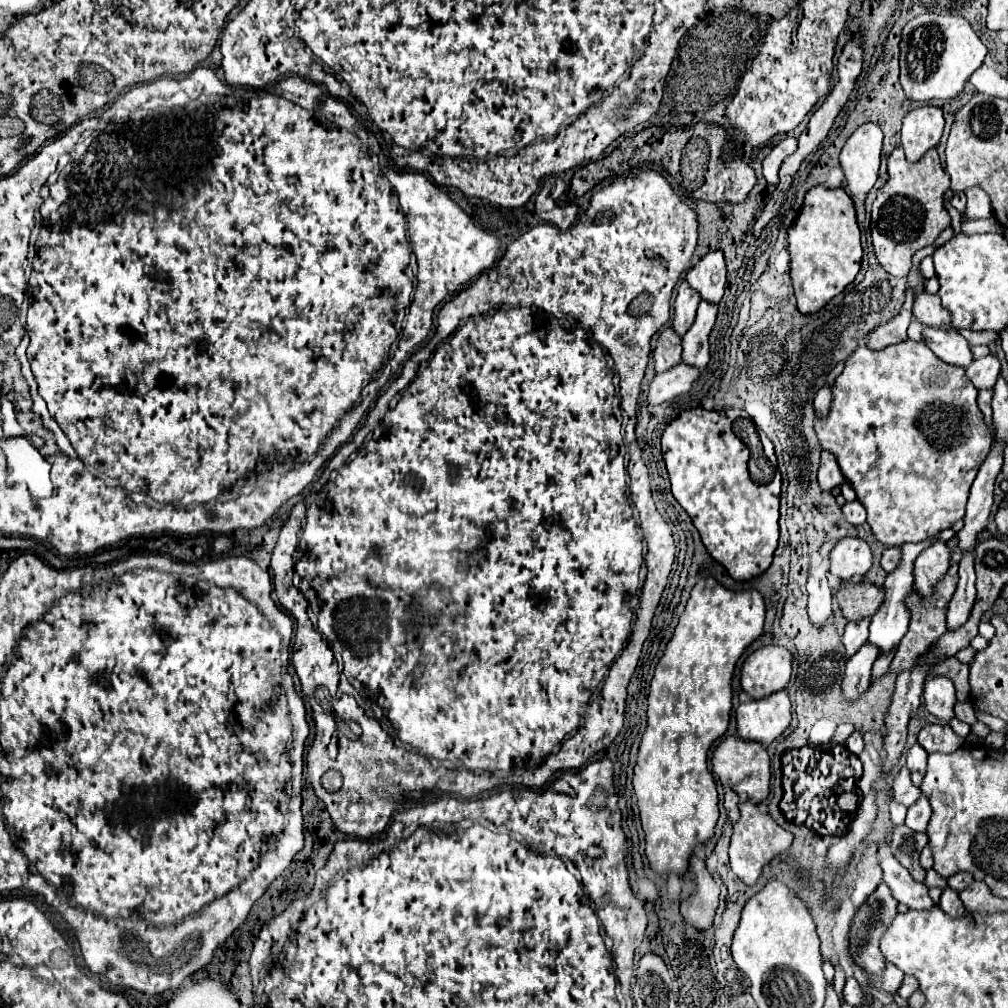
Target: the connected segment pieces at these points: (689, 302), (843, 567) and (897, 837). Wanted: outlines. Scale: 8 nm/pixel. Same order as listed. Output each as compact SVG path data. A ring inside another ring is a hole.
M684 280L678 288L678 296L674 300L674 320L672 320L672 328L684 336L690 326L694 324L696 318L696 308L700 304L700 294L696 290L690 288L690 284Z
M842 538L830 552L830 572L842 580L858 580L872 566L870 546L860 538Z
M906 824L894 826L892 840L890 840L890 852L892 856L910 872L910 876L918 882L924 880L924 870L918 864L918 854L926 846L928 836L910 830Z

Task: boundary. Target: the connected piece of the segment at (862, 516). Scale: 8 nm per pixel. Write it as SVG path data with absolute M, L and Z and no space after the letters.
M858 500L846 502L846 504L842 506L842 512L844 512L846 520L848 520L850 524L854 524L854 526L860 526L862 522L866 522L866 508L864 508Z

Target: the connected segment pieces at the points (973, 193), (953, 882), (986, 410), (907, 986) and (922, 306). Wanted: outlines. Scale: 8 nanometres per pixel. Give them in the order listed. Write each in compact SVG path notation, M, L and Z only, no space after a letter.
M974 186L974 188L968 188L966 190L966 196L968 196L968 206L966 206L966 216L970 220L978 220L978 218L990 218L992 216L992 204L990 204L990 196Z
M956 872L954 876L948 878L948 888L960 892L960 890L964 890L970 882L972 882L972 874L970 874L970 872Z
M982 390L978 394L978 406L984 414L984 422L988 424L988 428L992 428L992 408L990 408L990 402L992 402L992 390Z
M904 976L904 982L902 982L898 994L900 994L902 998L910 998L910 994L912 994L916 988L918 988L918 980L916 980L914 976Z
M918 294L912 312L924 326L950 326L950 312L942 308L938 294Z

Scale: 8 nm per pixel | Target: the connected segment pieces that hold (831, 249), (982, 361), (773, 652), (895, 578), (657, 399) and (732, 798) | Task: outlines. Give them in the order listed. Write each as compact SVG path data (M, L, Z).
M814 186L808 190L796 222L788 228L788 250L790 276L798 300L798 310L802 314L820 310L830 298L840 294L854 280L862 258L860 228L856 224L852 198L842 186Z
M994 354L978 358L972 362L970 368L966 368L966 374L978 390L992 388L998 380L998 374L1000 374L1000 362Z
M768 644L752 652L742 664L742 688L758 700L784 690L792 678L792 654L784 646Z
M946 528L946 530L942 530L942 534L938 534L938 536L932 536L932 538L928 538L928 540L924 540L924 542L918 542L918 544L902 544L900 548L902 548L902 558L900 558L900 564L896 566L896 570L894 572L890 572L888 576L886 576L886 580L884 580L884 584L882 584L882 588L884 588L884 600L882 600L882 604L878 606L878 612L872 616L872 624L870 624L870 636L868 636L868 640L872 642L872 644L876 644L880 650L882 650L882 654L884 652L890 652L890 650L894 650L896 646L898 646L898 642L902 640L902 636L906 634L906 630L908 630L908 622L910 622L910 610L906 610L906 598L908 598L908 594L912 592L912 584L914 584L914 560L918 558L918 554L922 552L922 550L926 550L928 546L932 546L934 542L948 542L950 538L954 538L956 534L954 534L954 530L950 530L950 528Z
M680 362L674 368L670 368L662 374L656 374L656 378L650 384L648 402L662 404L662 402L668 402L680 394L686 394L698 376L700 376L700 370L686 362Z
M726 790L726 794L724 794L724 808L726 808L726 812L728 812L728 818L732 820L732 822L736 822L738 820L738 816L740 816L740 812L738 812L738 794L734 792L734 790Z

